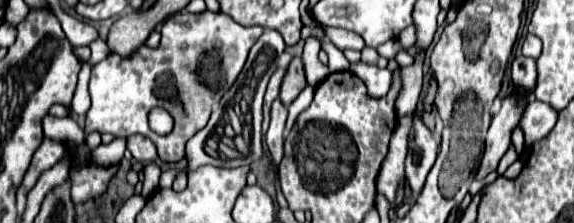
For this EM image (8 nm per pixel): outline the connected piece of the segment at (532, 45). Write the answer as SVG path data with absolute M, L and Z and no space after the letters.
M528 34L526 40L524 40L524 46L522 46L522 54L524 56L530 56L530 58L538 58L540 50L542 50L540 38L536 38L534 34Z

